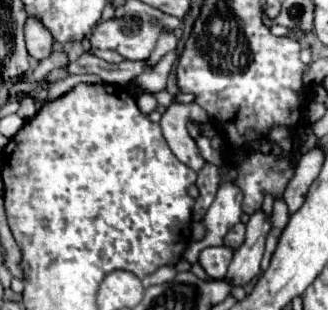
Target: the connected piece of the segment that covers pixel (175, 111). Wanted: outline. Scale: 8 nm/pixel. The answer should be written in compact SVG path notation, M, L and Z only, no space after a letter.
M173 103L161 117L161 129L175 157L193 171L199 171L205 165L205 159L201 157L193 137L187 131L187 123L193 116L208 116L208 120L211 119L207 111L197 103Z

